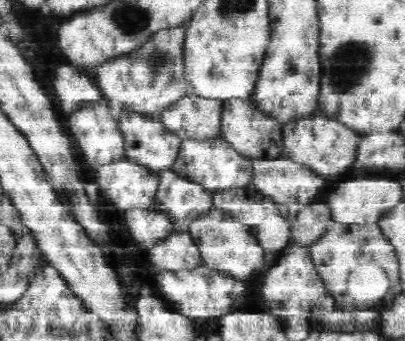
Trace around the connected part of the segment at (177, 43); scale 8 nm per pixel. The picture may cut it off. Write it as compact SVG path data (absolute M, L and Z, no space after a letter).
M182 22L181 25L171 26L170 28L161 28L156 34L153 34L143 44L141 56L145 58L153 58L155 54L161 54L163 48L167 52L167 66L161 66L157 72L157 80L153 80L148 86L135 86L131 84L129 78L129 67L131 60L128 54L123 54L106 61L97 67L97 86L101 88L103 96L107 98L107 102L119 102L125 108L131 108L133 112L144 113L145 115L158 115L163 110L168 109L181 98L185 98L190 92L190 84L185 78L184 71L184 40L187 34L187 23Z

